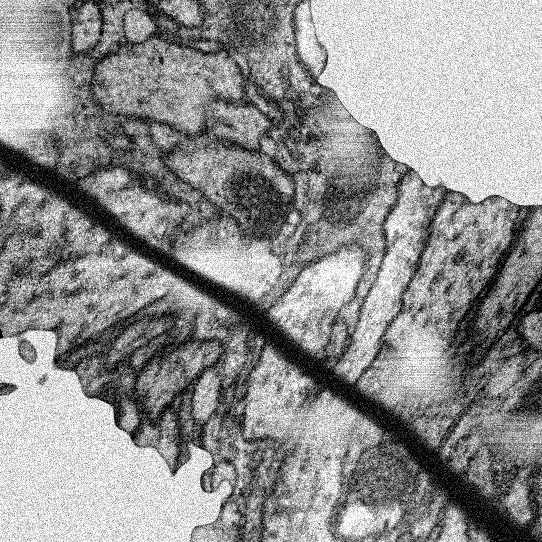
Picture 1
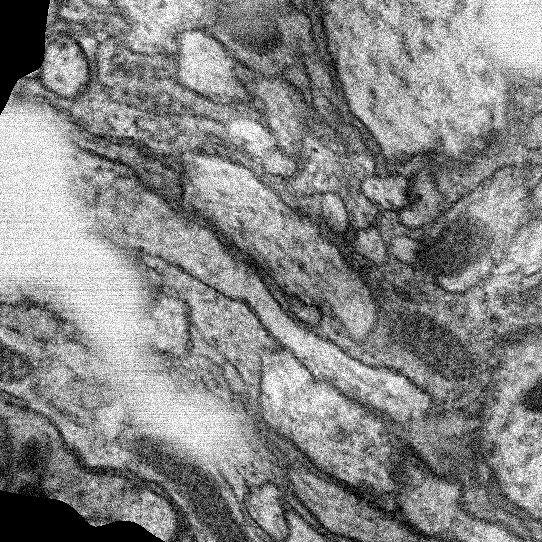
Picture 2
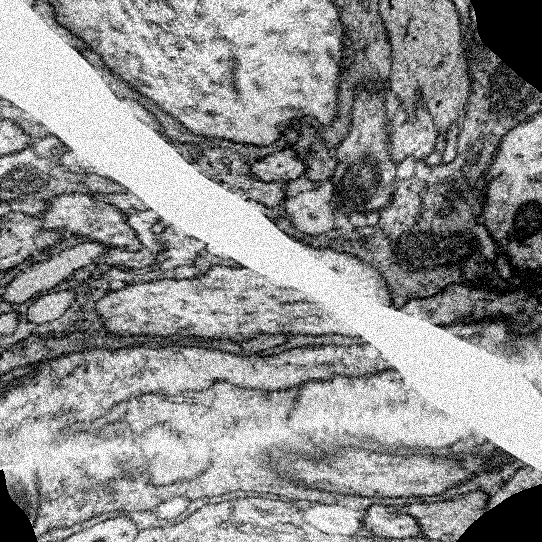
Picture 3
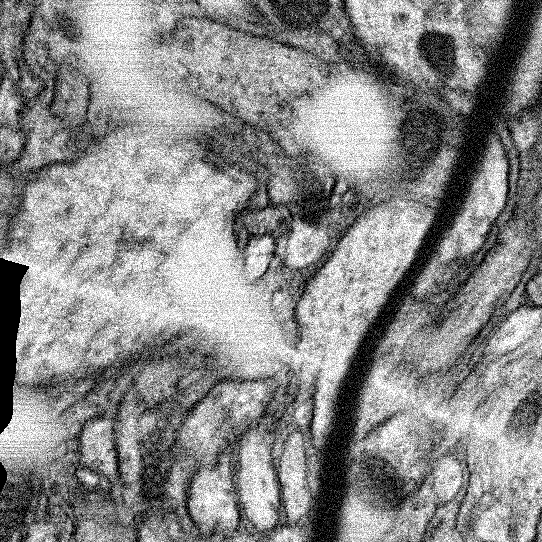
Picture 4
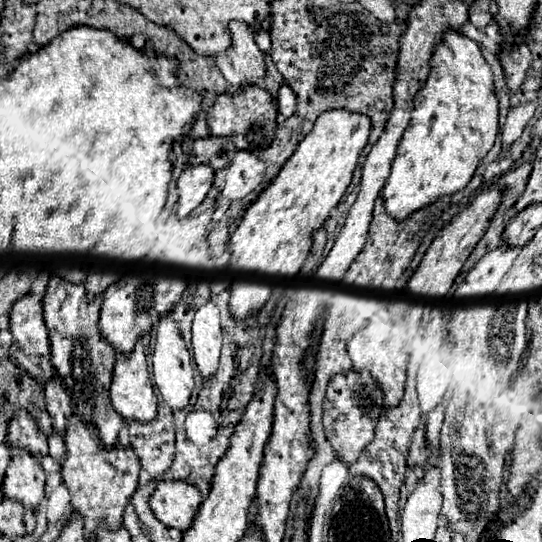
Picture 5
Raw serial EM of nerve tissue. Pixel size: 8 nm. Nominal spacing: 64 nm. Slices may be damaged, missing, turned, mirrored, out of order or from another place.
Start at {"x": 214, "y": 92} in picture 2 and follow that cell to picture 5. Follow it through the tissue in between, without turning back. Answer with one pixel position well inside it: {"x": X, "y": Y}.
{"x": 131, "y": 393}

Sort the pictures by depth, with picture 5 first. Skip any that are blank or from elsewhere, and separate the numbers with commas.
5, 4, 3, 1, 2

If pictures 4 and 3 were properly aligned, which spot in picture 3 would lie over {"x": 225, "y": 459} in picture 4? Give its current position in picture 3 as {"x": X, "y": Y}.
{"x": 46, "y": 237}

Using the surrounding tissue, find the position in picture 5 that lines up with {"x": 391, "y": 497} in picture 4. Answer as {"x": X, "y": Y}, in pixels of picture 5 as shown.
{"x": 379, "y": 402}

